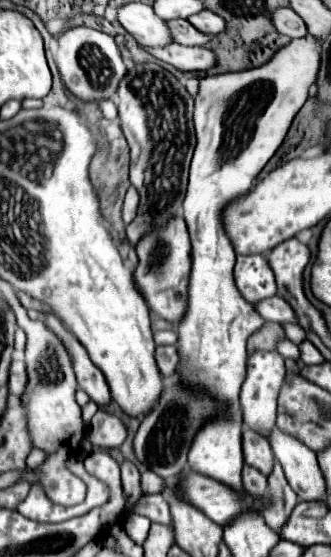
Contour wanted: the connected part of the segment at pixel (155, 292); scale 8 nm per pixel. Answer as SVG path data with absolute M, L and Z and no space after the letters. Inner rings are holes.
M172 217L158 231L144 235L138 245L138 265L134 269L134 283L146 295L146 303L152 313L170 323L180 323L188 307L188 279L190 279L190 235L184 219Z

